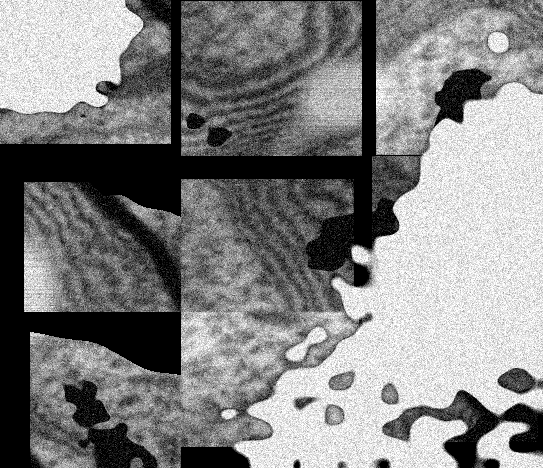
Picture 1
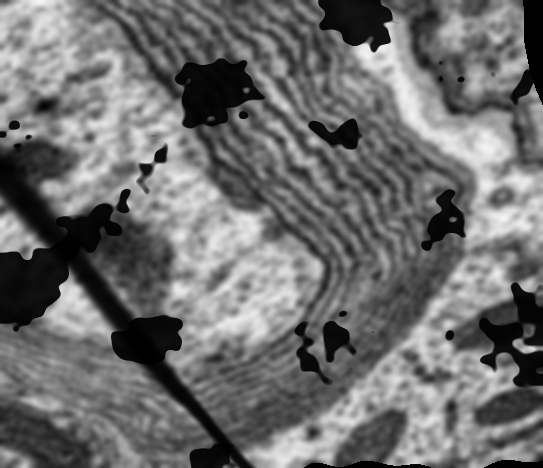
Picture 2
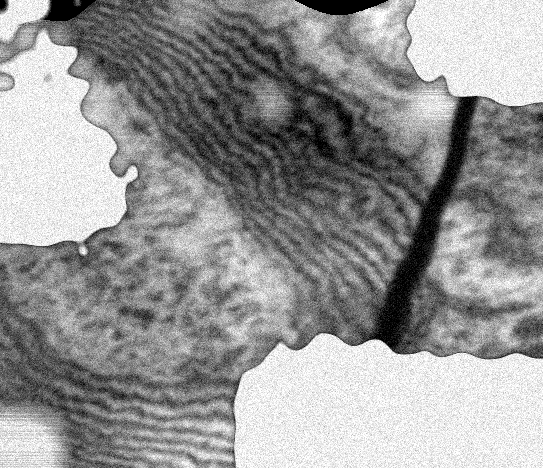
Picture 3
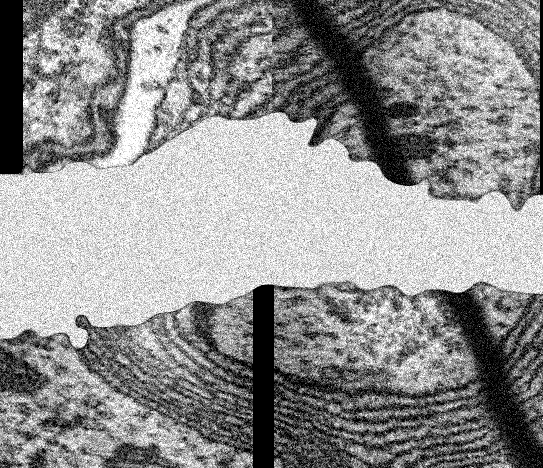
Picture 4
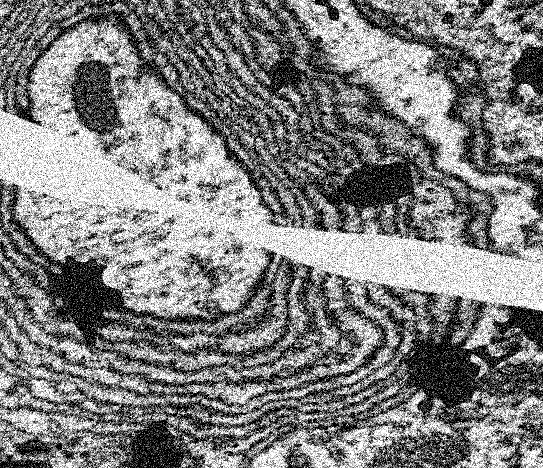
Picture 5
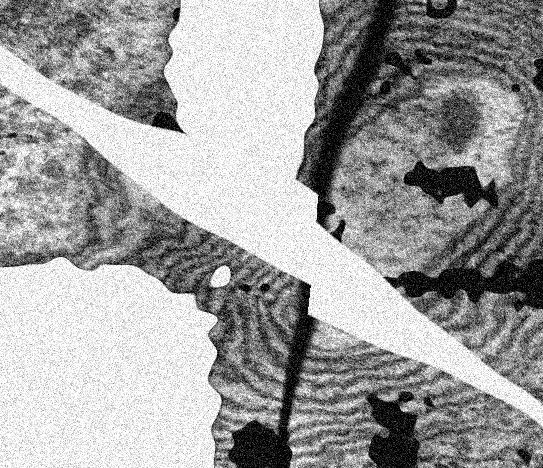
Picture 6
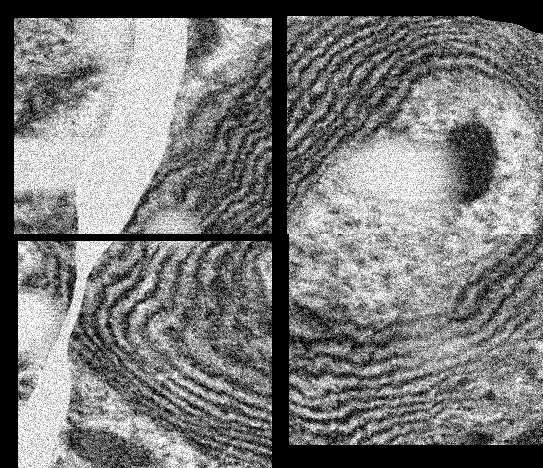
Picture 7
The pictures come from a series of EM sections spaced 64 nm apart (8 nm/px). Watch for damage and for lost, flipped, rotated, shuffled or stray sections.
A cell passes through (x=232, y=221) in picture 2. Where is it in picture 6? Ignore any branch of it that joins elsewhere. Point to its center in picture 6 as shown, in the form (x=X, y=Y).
(x=396, y=195)

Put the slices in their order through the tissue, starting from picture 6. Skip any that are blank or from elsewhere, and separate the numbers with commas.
6, 5, 7, 3, 1, 4, 2

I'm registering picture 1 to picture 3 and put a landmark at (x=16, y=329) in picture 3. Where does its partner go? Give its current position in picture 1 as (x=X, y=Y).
(x=181, y=435)

